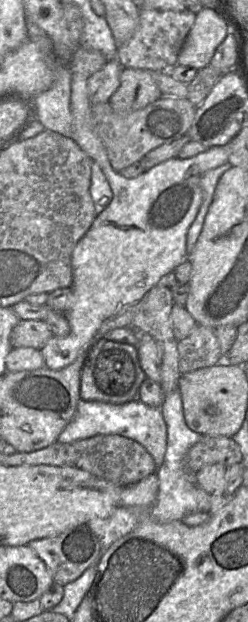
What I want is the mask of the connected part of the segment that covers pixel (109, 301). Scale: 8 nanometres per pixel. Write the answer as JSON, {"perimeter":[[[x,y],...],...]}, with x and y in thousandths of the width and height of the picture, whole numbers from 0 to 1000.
{"perimeter":[[[306,117],[306,125],[286,132],[286,166],[282,177],[290,183],[290,223],[323,235],[323,238],[383,260],[395,262],[407,273],[415,275],[456,310],[456,317],[440,330],[387,347],[367,365],[347,373],[347,376],[315,387],[306,392],[290,412],[286,412],[286,426],[290,426],[290,439],[294,439],[294,452],[286,457],[286,463],[294,468],[294,489],[278,498],[254,502],[266,513],[282,523],[282,535],[258,542],[210,540],[181,555],[161,561],[165,568],[177,574],[181,588],[210,595],[242,595],[262,592],[298,582],[310,576],[323,563],[355,551],[363,551],[383,539],[391,537],[407,521],[431,511],[476,503],[496,494],[508,490],[536,489],[544,486],[560,486],[577,477],[593,473],[593,469],[625,458],[641,457],[657,445],[694,436],[714,426],[734,423],[754,416],[754,400],[750,400],[750,379],[758,368],[786,352],[802,333],[815,325],[815,302],[810,302],[810,285],[835,275],[875,270],[919,260],[927,251],[927,228],[911,233],[863,235],[847,236],[835,243],[794,248],[770,254],[726,256],[726,254],[694,254],[657,262],[645,262],[601,273],[589,273],[569,281],[544,286],[504,286],[488,281],[484,277],[468,277],[448,272],[440,265],[427,262],[427,238],[411,227],[411,223],[391,215],[387,209],[371,201],[367,193],[367,164],[355,154],[355,141],[351,141],[351,125],[319,124],[315,117]]]}

